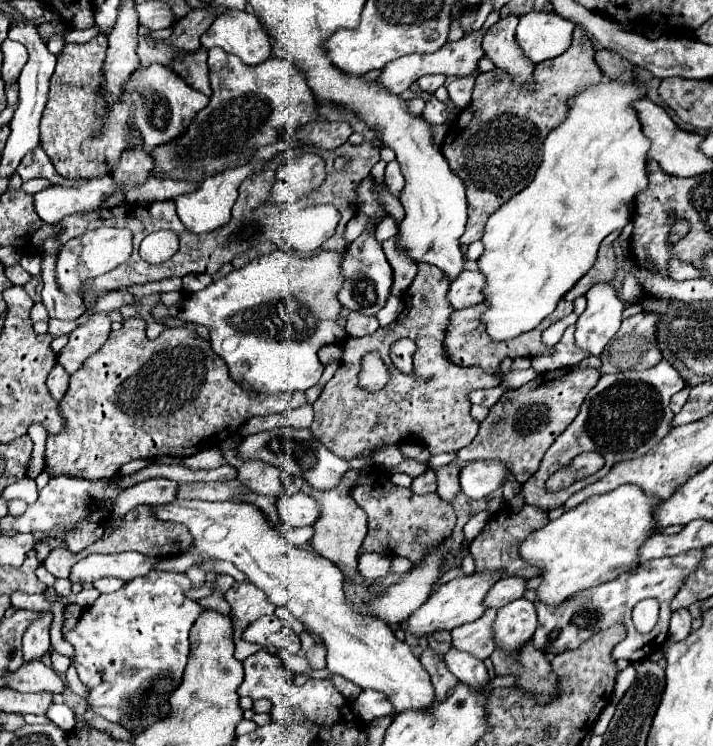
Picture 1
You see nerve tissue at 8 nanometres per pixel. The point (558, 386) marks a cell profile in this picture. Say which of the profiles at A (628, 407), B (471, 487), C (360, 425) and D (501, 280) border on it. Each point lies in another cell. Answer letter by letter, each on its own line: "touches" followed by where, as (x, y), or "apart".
A: touches (562, 432)
B: touches (490, 459)
C: touches (472, 440)
D: apart

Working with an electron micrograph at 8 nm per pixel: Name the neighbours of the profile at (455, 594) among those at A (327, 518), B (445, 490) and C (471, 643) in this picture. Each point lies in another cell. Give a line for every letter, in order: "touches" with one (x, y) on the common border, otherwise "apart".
A: apart
B: apart
C: touches (468, 622)

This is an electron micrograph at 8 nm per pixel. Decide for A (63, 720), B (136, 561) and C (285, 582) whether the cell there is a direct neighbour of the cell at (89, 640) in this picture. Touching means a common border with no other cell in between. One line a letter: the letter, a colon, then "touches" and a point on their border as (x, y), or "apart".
A: apart
B: touches (139, 576)
C: touches (167, 571)

